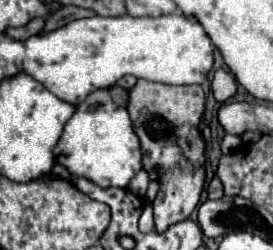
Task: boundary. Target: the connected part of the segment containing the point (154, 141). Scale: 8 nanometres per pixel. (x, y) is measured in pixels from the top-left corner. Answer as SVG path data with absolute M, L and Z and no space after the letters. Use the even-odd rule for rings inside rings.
M139 79L135 87L127 91L127 111L131 115L133 131L139 137L143 151L143 169L149 173L151 181L159 181L159 193L153 201L155 229L163 233L169 225L185 221L199 205L203 185L205 185L205 147L199 127L205 109L205 93L201 85L173 87L163 83L153 83ZM179 147L181 159L177 167L163 165L163 149Z

